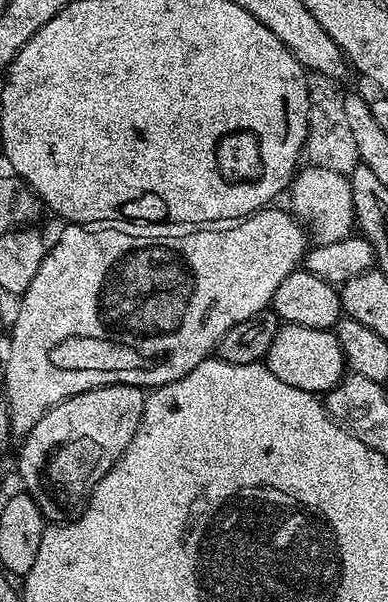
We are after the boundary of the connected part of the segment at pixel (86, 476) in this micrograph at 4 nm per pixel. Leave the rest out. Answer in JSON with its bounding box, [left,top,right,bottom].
[17,386,146,524]

